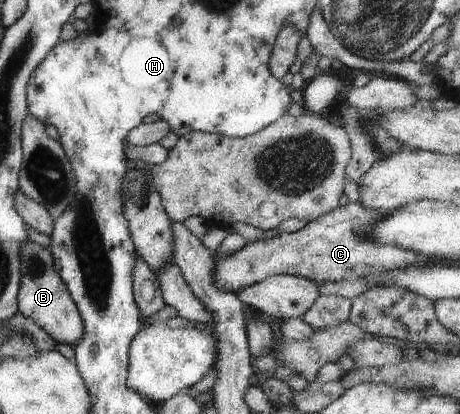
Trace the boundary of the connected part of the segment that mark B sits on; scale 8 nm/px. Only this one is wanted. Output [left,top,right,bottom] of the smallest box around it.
[17,241,82,347]

